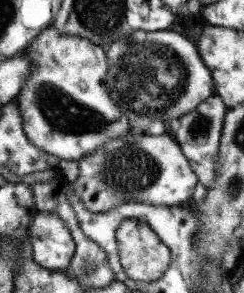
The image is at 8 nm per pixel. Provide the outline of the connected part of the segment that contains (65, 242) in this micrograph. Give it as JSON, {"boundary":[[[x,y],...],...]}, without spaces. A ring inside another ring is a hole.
{"boundary":[[[39,212],[29,228],[33,261],[46,270],[68,268],[75,255],[75,242],[58,215]]]}

